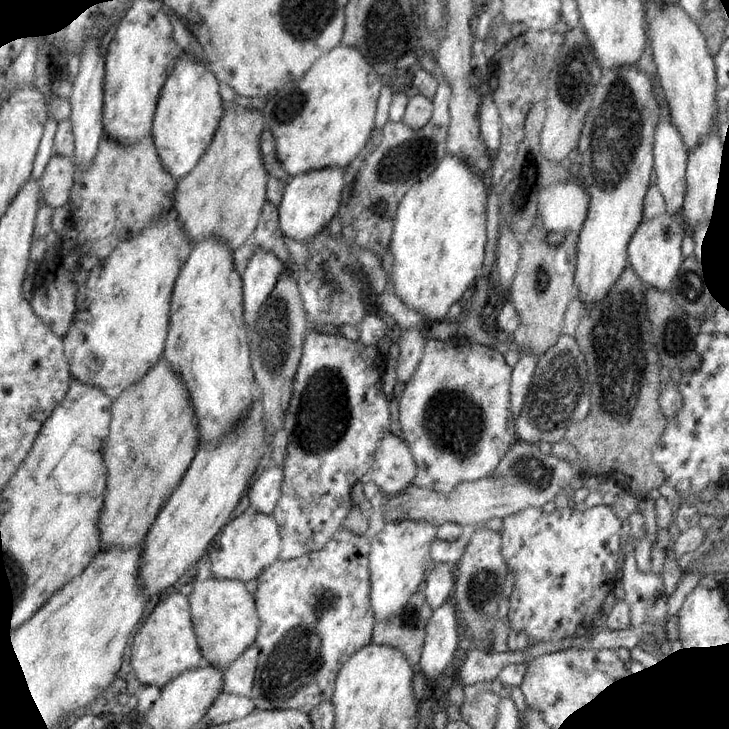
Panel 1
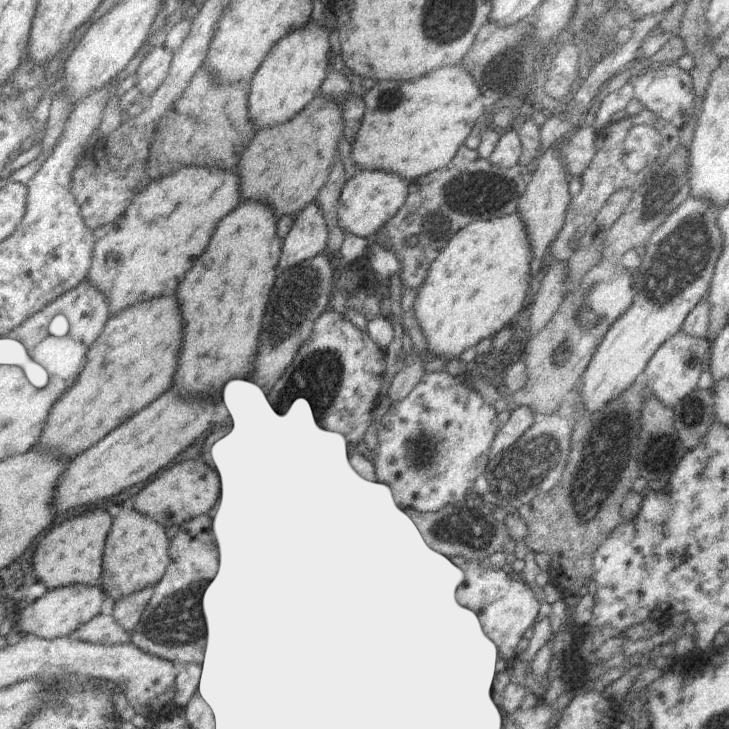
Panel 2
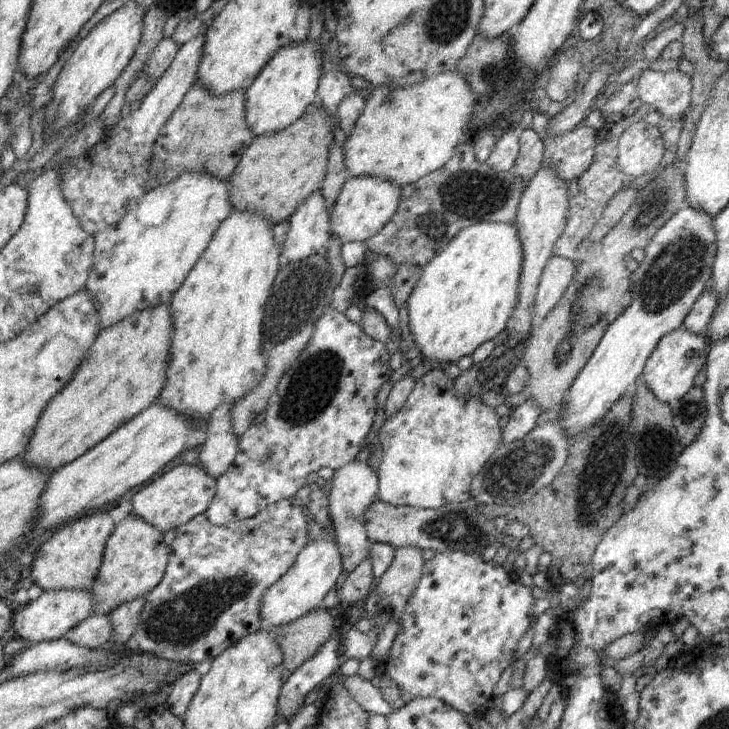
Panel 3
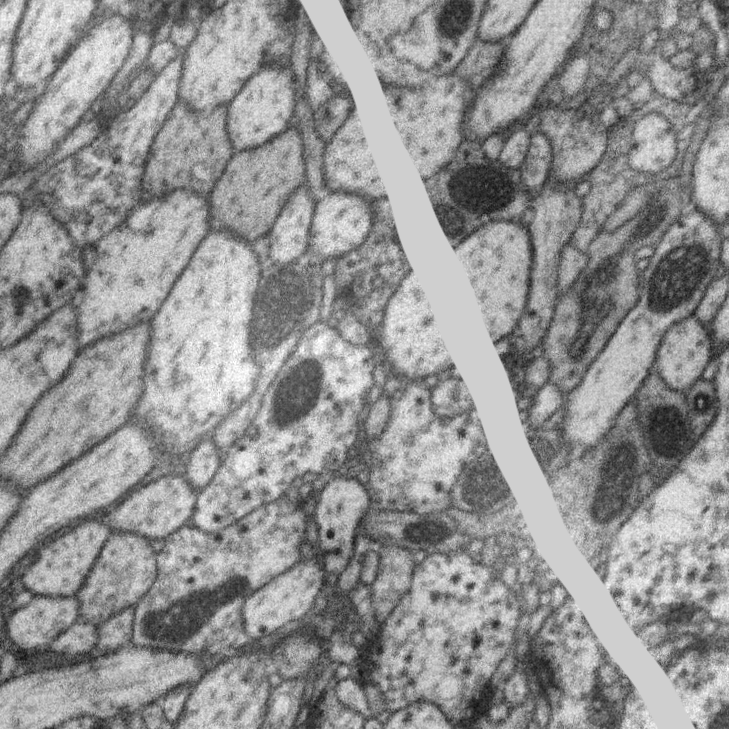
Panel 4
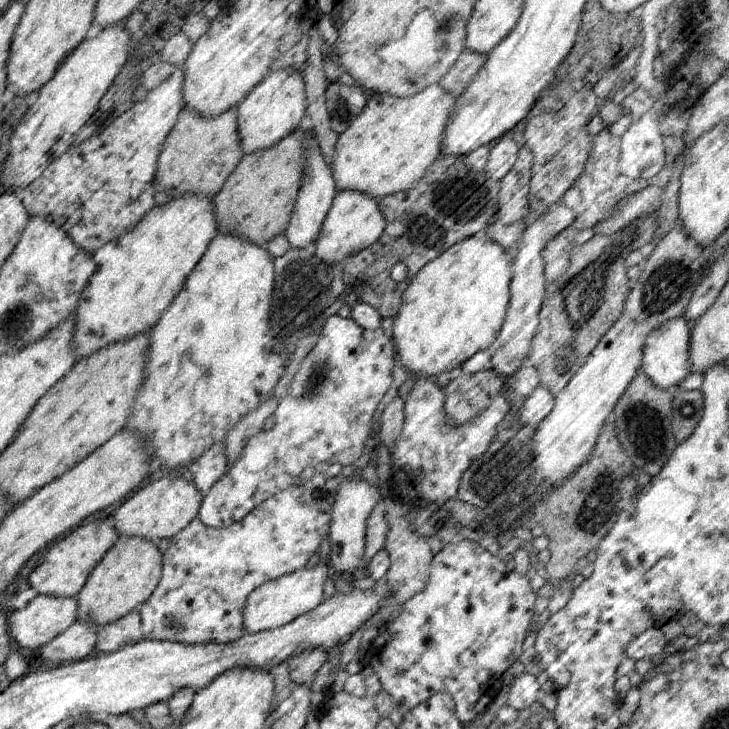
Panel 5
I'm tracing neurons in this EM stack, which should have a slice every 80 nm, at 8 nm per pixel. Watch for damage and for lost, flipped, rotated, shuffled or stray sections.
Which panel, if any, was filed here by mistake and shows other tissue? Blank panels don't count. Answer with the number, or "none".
none

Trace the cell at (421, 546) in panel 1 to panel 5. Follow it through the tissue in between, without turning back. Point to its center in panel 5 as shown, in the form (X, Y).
(279, 602)

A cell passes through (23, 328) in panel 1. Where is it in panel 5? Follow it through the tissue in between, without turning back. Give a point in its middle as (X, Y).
(39, 288)

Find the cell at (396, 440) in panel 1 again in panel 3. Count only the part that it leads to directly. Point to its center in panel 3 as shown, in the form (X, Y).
(354, 488)

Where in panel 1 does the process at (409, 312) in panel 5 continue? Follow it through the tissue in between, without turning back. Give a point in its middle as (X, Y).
(438, 245)

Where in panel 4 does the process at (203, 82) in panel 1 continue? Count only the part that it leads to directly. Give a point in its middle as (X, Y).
(264, 109)

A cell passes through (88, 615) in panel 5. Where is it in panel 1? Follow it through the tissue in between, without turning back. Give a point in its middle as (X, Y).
(224, 613)

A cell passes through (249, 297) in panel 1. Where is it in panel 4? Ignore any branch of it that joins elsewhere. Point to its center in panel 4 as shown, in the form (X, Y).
(290, 239)

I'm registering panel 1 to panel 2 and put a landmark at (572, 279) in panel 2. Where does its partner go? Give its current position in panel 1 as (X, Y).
(524, 207)

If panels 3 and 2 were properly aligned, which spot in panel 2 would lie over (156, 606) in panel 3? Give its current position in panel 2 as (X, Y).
(156, 606)

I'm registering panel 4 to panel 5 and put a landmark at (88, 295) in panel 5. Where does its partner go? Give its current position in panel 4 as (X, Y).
(77, 300)

